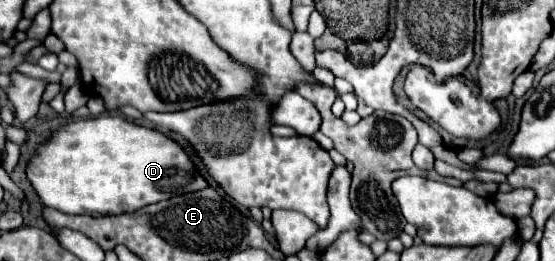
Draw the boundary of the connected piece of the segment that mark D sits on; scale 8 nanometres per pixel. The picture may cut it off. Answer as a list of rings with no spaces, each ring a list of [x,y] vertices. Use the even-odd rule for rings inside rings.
[[[113,114],[57,130],[29,162],[27,176],[41,202],[65,214],[123,214],[207,188],[207,180],[175,140]]]

